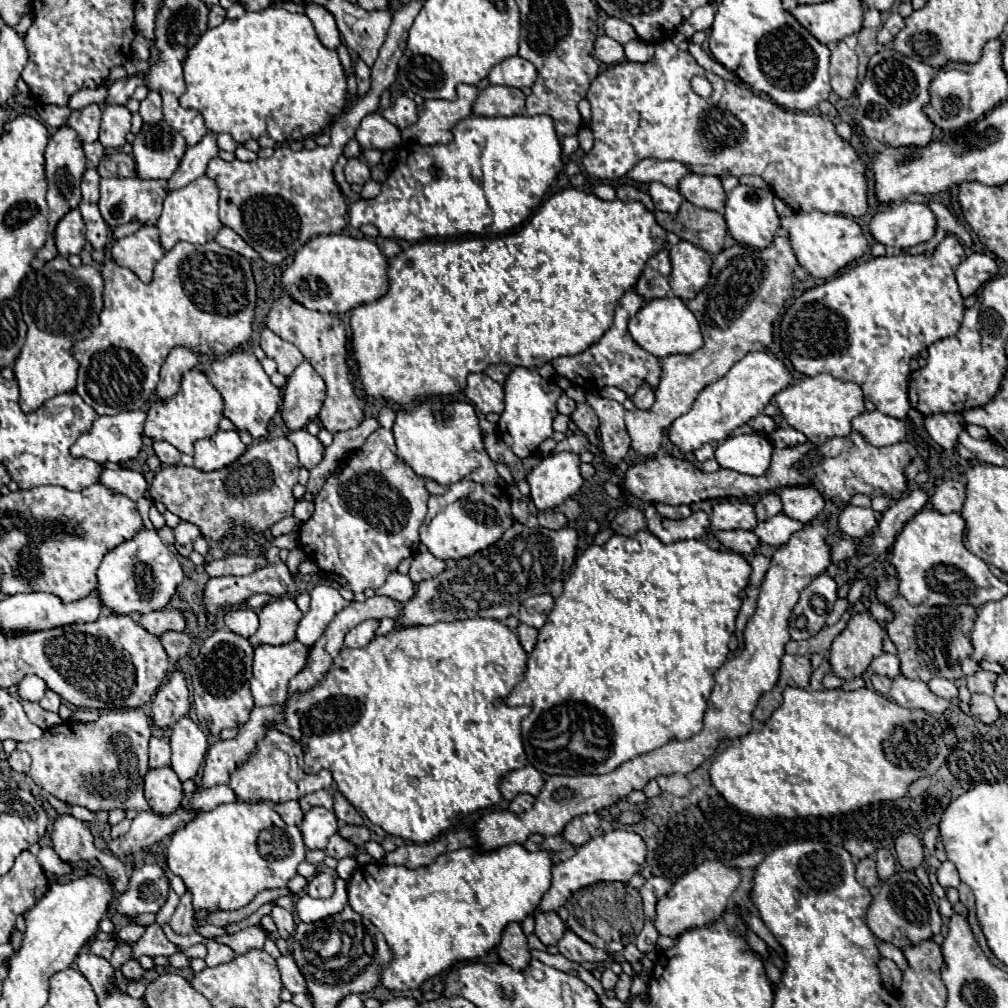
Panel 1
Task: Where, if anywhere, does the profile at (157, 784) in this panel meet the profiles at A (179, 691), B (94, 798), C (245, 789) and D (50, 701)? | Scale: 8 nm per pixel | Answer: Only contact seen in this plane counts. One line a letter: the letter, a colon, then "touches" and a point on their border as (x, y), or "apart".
A: apart
B: touches (143, 791)
C: apart
D: apart

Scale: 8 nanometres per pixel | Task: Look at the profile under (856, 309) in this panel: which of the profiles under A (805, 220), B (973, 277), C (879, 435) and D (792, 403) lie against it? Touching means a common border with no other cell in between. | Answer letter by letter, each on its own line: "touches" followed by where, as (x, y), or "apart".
A: touches (840, 271)
B: touches (957, 280)
C: touches (889, 415)
D: touches (840, 379)

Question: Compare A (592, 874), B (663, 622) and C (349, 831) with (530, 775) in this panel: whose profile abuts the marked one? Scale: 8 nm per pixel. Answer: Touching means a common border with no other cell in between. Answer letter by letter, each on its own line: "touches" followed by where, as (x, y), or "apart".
A: apart
B: touches (538, 769)
C: apart

